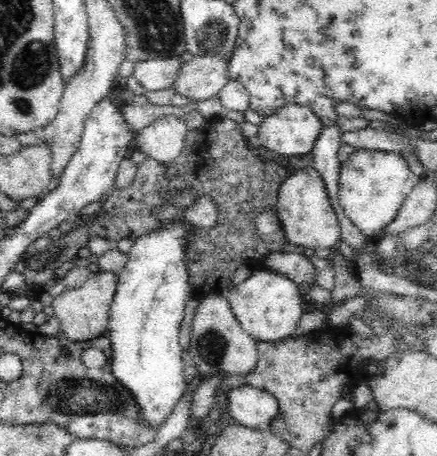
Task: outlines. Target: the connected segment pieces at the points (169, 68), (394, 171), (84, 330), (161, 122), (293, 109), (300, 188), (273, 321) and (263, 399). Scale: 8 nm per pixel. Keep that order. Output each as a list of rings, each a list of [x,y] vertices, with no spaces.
[[[180,57],[136,61],[133,75],[143,92],[164,90],[173,86],[182,63]]]
[[[355,149],[348,160],[341,163],[339,205],[364,235],[376,235],[395,219],[404,199],[420,181],[421,178],[412,173],[408,162],[398,153]]]
[[[110,271],[92,273],[90,278],[77,289],[66,290],[53,297],[50,308],[59,320],[59,330],[68,337],[68,340],[77,343],[98,338],[107,333],[109,312],[116,294],[118,275]]]
[[[173,114],[158,118],[135,134],[139,150],[162,164],[176,160],[188,136],[186,123]]]
[[[287,104],[263,118],[257,140],[270,152],[298,156],[311,152],[322,127],[322,121],[309,106]]]
[[[302,168],[290,173],[281,183],[277,194],[277,217],[286,239],[304,248],[329,248],[334,250],[340,241],[341,228],[336,211],[330,203],[324,179],[316,169]]]
[[[278,271],[254,272],[250,278],[229,290],[230,308],[246,333],[261,341],[278,342],[290,338],[304,314],[299,286]]]
[[[244,384],[229,390],[228,414],[233,423],[252,429],[267,429],[278,417],[278,400],[255,386]]]

